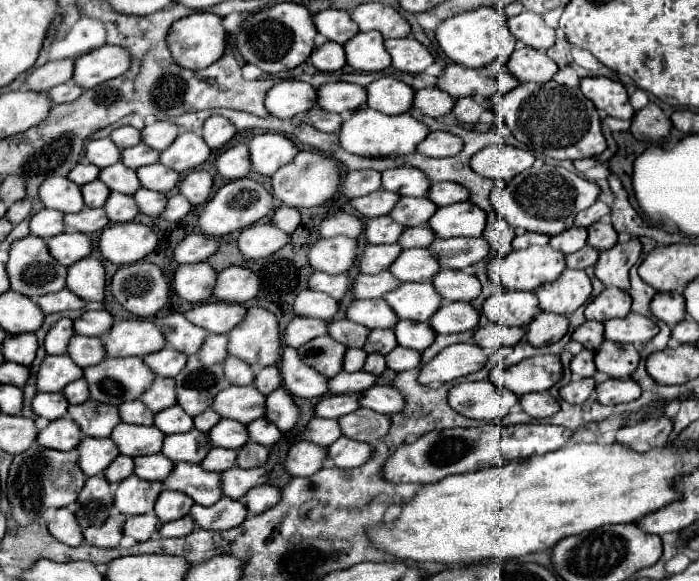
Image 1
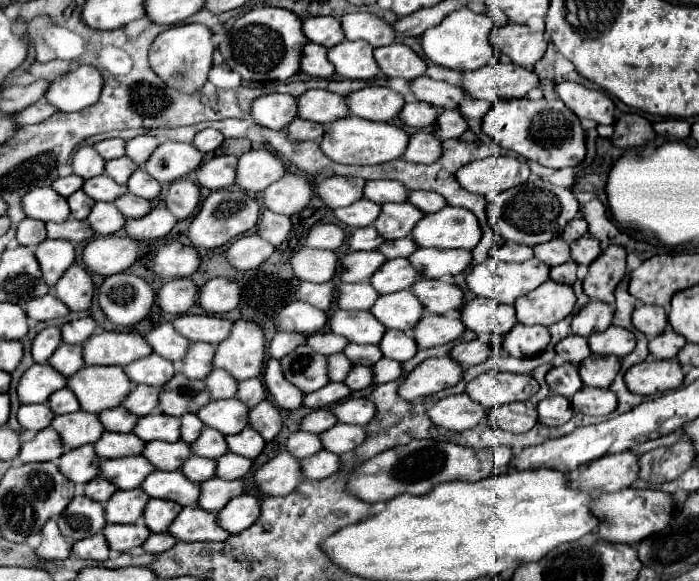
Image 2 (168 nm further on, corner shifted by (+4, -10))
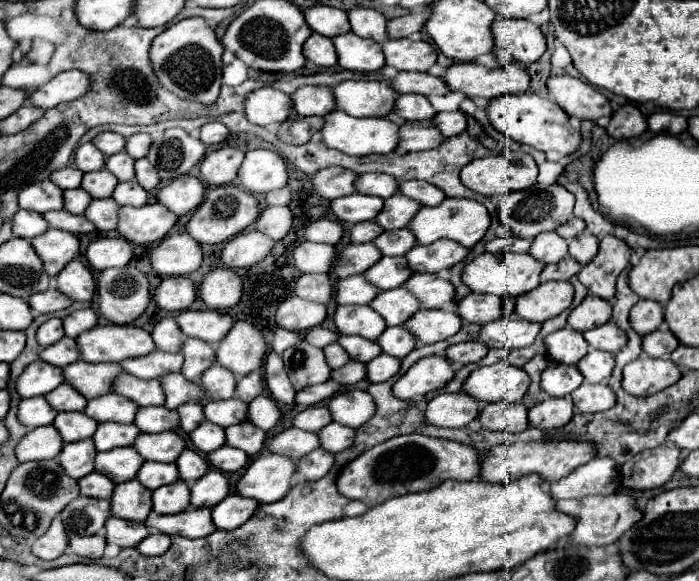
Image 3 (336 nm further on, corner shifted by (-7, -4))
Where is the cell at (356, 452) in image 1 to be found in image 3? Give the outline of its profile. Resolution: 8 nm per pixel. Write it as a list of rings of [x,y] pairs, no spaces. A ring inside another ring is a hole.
[[[316,449],[308,455],[304,455],[298,461],[298,473],[306,479],[306,481],[316,481],[320,477],[324,477],[334,465],[334,453],[324,451],[324,449]]]

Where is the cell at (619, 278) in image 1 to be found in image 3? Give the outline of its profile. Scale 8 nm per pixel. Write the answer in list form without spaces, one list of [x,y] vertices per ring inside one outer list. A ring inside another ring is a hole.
[[[606,235],[600,241],[598,255],[588,265],[584,265],[578,277],[592,295],[614,301],[618,275],[630,265],[630,255],[632,249],[626,245],[626,241]]]

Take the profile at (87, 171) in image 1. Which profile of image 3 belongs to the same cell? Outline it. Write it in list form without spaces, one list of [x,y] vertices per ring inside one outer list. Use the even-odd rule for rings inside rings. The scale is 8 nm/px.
[[[60,169],[60,171],[52,173],[50,181],[60,185],[62,189],[78,189],[82,183],[82,175],[84,173],[80,169]]]

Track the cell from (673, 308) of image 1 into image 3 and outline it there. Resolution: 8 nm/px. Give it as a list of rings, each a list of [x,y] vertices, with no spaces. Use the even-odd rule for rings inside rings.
[[[640,299],[630,311],[630,323],[640,335],[648,335],[664,323],[664,309],[656,301]]]

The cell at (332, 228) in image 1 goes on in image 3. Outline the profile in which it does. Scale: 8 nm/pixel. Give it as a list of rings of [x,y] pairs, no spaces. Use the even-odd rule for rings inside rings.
[[[320,219],[310,223],[310,227],[306,229],[306,239],[308,241],[316,241],[316,243],[328,243],[328,245],[336,245],[344,235],[344,229],[340,225],[340,221],[328,221],[328,219]]]

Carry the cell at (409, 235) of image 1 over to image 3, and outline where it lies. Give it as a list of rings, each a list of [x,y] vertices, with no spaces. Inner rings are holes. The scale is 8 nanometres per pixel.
[[[396,229],[384,231],[374,243],[382,255],[406,255],[416,245],[416,237],[410,229]]]

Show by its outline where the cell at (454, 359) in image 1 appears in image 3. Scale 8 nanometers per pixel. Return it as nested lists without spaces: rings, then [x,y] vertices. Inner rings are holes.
[[[430,355],[420,359],[418,363],[414,363],[394,385],[394,395],[398,399],[414,399],[416,395],[426,395],[430,391],[438,391],[442,389],[446,383],[450,383],[456,375],[456,367],[444,357],[444,355]]]

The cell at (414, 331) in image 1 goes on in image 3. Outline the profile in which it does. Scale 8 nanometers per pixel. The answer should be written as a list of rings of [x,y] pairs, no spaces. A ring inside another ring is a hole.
[[[388,327],[380,337],[378,345],[384,353],[404,359],[412,349],[416,349],[416,337],[406,327]]]

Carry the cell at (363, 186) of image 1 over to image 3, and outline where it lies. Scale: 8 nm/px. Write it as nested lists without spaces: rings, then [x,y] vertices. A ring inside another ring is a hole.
[[[326,167],[312,177],[312,183],[314,183],[314,189],[318,191],[318,195],[332,201],[336,197],[352,195],[356,191],[356,179],[358,179],[358,175],[348,169]]]

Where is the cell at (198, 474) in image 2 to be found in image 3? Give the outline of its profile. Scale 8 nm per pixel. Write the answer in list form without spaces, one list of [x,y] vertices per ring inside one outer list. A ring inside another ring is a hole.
[[[184,449],[182,455],[176,459],[176,465],[182,481],[196,481],[208,471],[208,461],[192,449]]]

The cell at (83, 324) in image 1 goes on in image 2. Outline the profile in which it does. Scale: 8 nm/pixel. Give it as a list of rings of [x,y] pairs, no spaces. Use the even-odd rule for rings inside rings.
[[[83,317],[71,323],[65,323],[61,327],[61,339],[65,343],[85,343],[85,339],[89,339],[93,333],[97,331],[97,325],[91,317]]]

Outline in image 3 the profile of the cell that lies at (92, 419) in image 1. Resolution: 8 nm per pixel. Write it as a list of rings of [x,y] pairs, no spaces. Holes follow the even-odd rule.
[[[80,411],[80,413],[58,413],[54,419],[54,427],[60,431],[64,443],[72,443],[92,437],[98,429],[98,423],[84,411]]]

